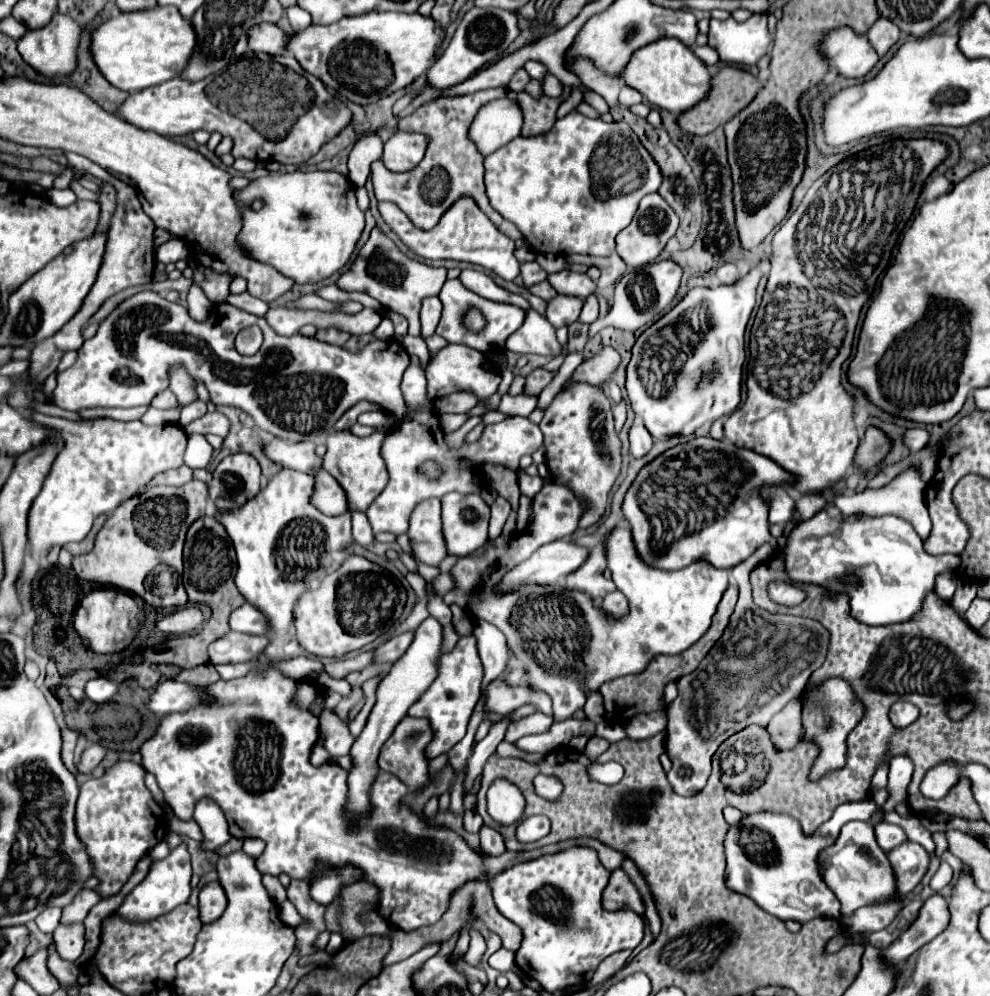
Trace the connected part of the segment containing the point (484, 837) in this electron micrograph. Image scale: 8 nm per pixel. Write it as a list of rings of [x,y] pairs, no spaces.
[[[481,826],[479,830],[479,836],[481,836],[481,846],[483,850],[489,854],[489,856],[499,856],[505,852],[505,842],[503,842],[503,836],[491,828],[491,826]]]

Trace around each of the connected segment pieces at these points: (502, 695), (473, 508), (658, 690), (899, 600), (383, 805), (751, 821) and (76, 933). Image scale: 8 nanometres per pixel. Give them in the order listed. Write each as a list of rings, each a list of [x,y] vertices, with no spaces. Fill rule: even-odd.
[[[503,676],[499,680],[495,680],[493,684],[489,684],[487,690],[487,704],[485,704],[485,712],[493,710],[499,714],[507,714],[523,704],[533,704],[537,706],[543,714],[553,716],[553,708],[551,708],[551,700],[547,694],[543,692],[535,692],[527,686],[517,686],[511,688],[507,684],[503,684]]]
[[[445,494],[443,504],[443,538],[447,554],[469,556],[487,542],[489,506],[479,494]]]
[[[731,584],[725,594],[723,594],[723,600],[721,600],[721,606],[717,608],[715,616],[713,616],[713,624],[709,628],[707,634],[701,636],[701,640],[697,640],[691,648],[687,648],[685,652],[681,654],[675,654],[675,656],[657,656],[651,660],[651,664],[647,666],[645,672],[641,674],[635,674],[635,676],[623,676],[623,678],[617,678],[609,684],[603,684],[601,686],[601,694],[603,694],[603,700],[605,700],[605,720],[607,722],[629,722],[633,716],[641,714],[641,712],[653,712],[653,710],[663,710],[663,702],[661,702],[661,694],[663,694],[663,688],[665,684],[693,672],[699,662],[705,658],[705,654],[713,648],[713,644],[719,640],[719,636],[723,634],[723,630],[727,628],[729,624],[729,616],[733,614],[733,606],[737,602],[737,586]]]
[[[821,494],[801,496],[795,504],[795,512],[799,512],[799,526],[795,528],[795,524],[789,524],[783,530],[785,538],[791,534],[787,544],[789,578],[797,584],[811,582],[821,584],[831,592],[847,592],[851,596],[851,616],[859,622],[885,626],[909,620],[909,616],[915,616],[921,610],[925,594],[933,588],[935,576],[953,572],[961,562],[959,556],[951,554],[927,554],[911,524],[897,516],[863,520],[849,520],[845,516],[833,518],[823,510],[825,498],[821,498]],[[791,528],[795,530],[791,532]],[[847,576],[855,576],[857,584],[847,584]]]
[[[275,666],[249,672],[243,678],[227,682],[217,680],[215,684],[205,686],[205,692],[215,702],[199,704],[181,716],[167,714],[159,720],[159,730],[155,730],[155,736],[141,748],[145,770],[157,778],[165,802],[179,820],[191,820],[195,804],[201,798],[209,798],[223,810],[231,836],[243,840],[261,838],[267,844],[263,854],[255,860],[261,874],[287,874],[293,880],[311,882],[317,876],[319,862],[329,868],[353,866],[361,870],[363,882],[369,882],[379,890],[377,910],[391,926],[411,932],[435,924],[449,908],[453,892],[469,880],[487,880],[481,854],[469,848],[451,828],[429,824],[403,804],[407,786],[399,784],[399,780],[387,772],[379,772],[369,790],[369,814],[355,816],[347,812],[349,770],[331,762],[311,766],[309,754],[319,738],[320,723],[309,710],[295,704],[295,688],[297,680],[287,678]]]
[[[872,798],[841,804],[831,820],[813,832],[813,836],[803,834],[799,820],[787,814],[763,810],[743,816],[739,824],[729,828],[723,842],[727,858],[727,886],[733,888],[733,892],[749,896],[765,912],[781,920],[797,920],[803,924],[817,916],[839,918],[841,904],[823,882],[817,856],[825,846],[835,842],[843,824],[852,820],[870,819],[877,809]]]
[[[59,924],[53,932],[53,942],[63,960],[75,962],[83,954],[85,946],[85,926],[79,924]]]

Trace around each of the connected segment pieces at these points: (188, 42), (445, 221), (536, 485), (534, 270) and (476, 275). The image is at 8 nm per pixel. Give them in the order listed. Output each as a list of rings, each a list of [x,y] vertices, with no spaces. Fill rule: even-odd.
[[[171,6],[137,12],[119,12],[91,32],[91,56],[103,78],[123,92],[137,92],[177,78],[187,66],[195,46],[195,30]]]
[[[463,198],[457,200],[439,220],[439,226],[431,228],[431,230],[419,230],[415,226],[411,226],[411,220],[407,216],[403,216],[403,212],[391,204],[391,202],[379,202],[379,212],[385,218],[385,222],[397,232],[397,236],[419,256],[427,258],[427,260],[441,260],[441,258],[451,258],[451,260],[459,260],[459,262],[469,262],[469,264],[477,264],[483,266],[491,272],[495,272],[497,276],[501,276],[503,280],[513,280],[515,276],[519,276],[519,262],[513,256],[515,250],[515,242],[507,240],[507,236],[503,236],[493,224],[491,220],[477,208],[477,204],[471,198]]]
[[[519,470],[519,488],[525,496],[533,498],[543,488],[543,478],[541,476],[527,476],[523,470]]]
[[[523,262],[521,264],[521,276],[523,276],[523,282],[527,288],[537,284],[537,282],[547,280],[547,272],[537,262]]]
[[[463,270],[459,280],[463,282],[463,286],[467,286],[471,292],[487,298],[487,300],[493,300],[493,302],[505,302],[505,304],[515,304],[523,310],[529,310],[531,304],[523,298],[523,296],[517,296],[501,286],[497,286],[487,274],[483,272],[477,272],[477,270]]]

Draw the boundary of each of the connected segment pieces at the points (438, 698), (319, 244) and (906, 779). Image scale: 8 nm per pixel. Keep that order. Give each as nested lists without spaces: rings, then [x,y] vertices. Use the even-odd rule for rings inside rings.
[[[473,636],[461,638],[453,652],[443,654],[439,658],[439,674],[435,682],[429,686],[429,690],[423,692],[421,700],[417,700],[407,712],[407,716],[413,718],[427,718],[435,730],[433,742],[425,748],[429,760],[449,752],[465,736],[475,704],[480,697],[481,678],[483,666],[479,664],[479,654]]]
[[[291,172],[269,174],[253,180],[235,194],[241,206],[249,206],[255,198],[263,202],[259,212],[243,212],[243,228],[239,232],[241,246],[251,258],[275,266],[295,284],[319,282],[341,270],[363,232],[365,216],[357,206],[353,182],[339,172]]]
[[[899,754],[891,760],[891,770],[889,770],[889,800],[885,802],[885,810],[893,812],[893,806],[901,800],[907,798],[907,786],[911,782],[911,774],[913,774],[913,764],[911,760],[907,760],[905,754]]]

